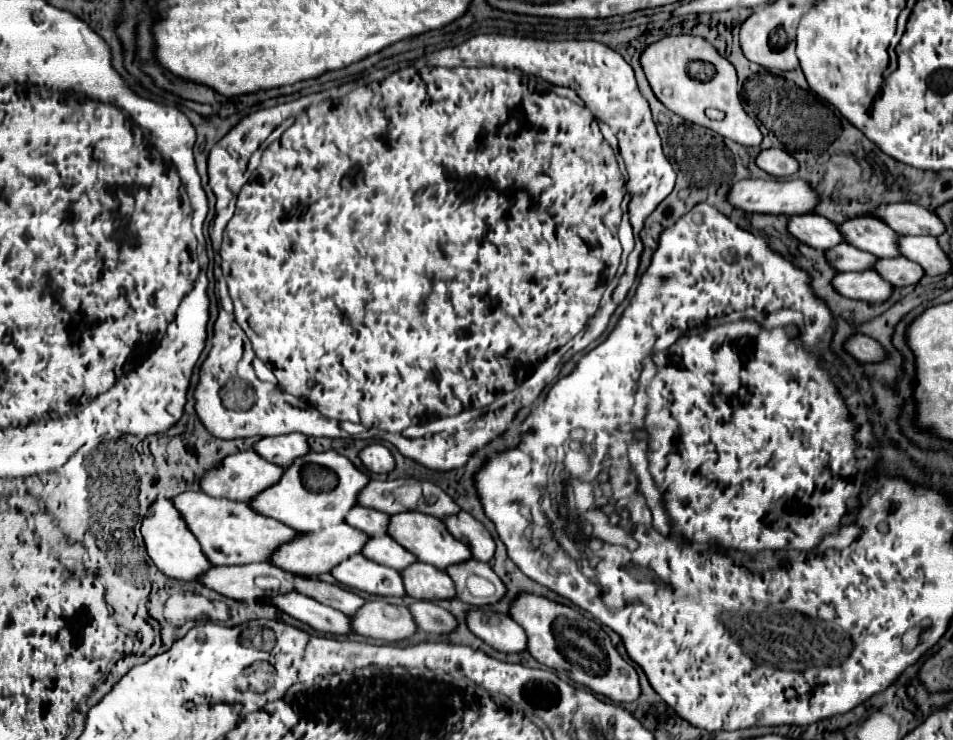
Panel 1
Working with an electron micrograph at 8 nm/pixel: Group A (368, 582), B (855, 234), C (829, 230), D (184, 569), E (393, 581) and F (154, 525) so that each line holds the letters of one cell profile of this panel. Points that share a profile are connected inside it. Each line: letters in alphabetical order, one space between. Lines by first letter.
A E
B
C
D F

